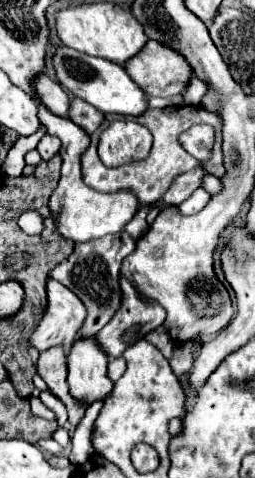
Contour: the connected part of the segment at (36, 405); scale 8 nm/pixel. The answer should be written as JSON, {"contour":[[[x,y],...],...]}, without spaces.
{"contour":[[[29,397],[29,403],[31,403],[31,411],[35,413],[35,415],[39,415],[39,417],[45,417],[45,419],[55,419],[55,415],[39,401],[39,397]]]}

